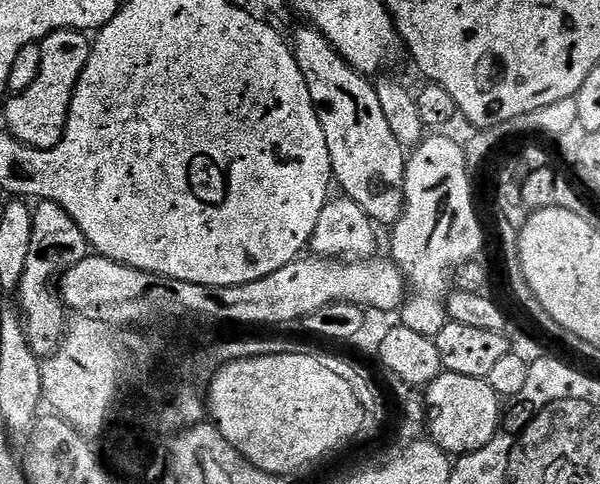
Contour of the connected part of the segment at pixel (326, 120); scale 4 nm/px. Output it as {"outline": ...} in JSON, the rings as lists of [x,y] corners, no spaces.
{"outline":[[[307,24],[301,25],[296,34],[294,53],[296,63],[310,88],[310,100],[318,112],[318,120],[322,124],[322,133],[326,135],[326,148],[330,148],[330,164],[332,176],[337,187],[341,186],[343,197],[354,200],[362,212],[371,218],[373,223],[385,228],[395,226],[396,219],[404,212],[404,163],[405,147],[394,140],[394,132],[390,132],[390,123],[382,113],[382,104],[378,104],[378,92],[375,85],[365,75],[358,73],[322,36]]]}

